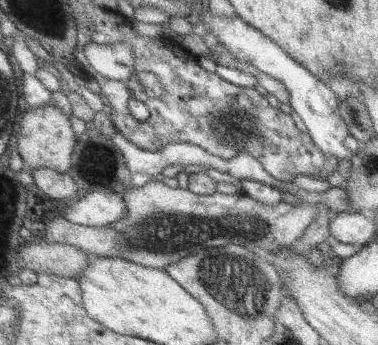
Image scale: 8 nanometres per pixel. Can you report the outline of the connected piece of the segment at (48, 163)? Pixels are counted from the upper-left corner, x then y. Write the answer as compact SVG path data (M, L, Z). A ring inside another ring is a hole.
M56 105L29 109L23 114L17 134L18 153L25 161L25 170L48 168L60 173L68 173L72 167L72 151L75 149L78 134L72 131L70 117Z

